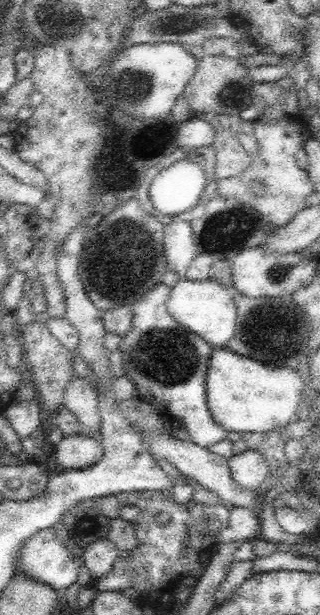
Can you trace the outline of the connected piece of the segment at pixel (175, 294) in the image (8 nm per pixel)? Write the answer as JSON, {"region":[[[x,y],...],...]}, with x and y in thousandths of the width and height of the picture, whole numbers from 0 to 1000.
{"region":[[[569,450],[547,467],[534,468],[522,504],[559,528],[613,541],[666,564],[709,561],[734,541],[741,498],[728,491],[725,476],[719,468],[669,454],[597,457]]]}

